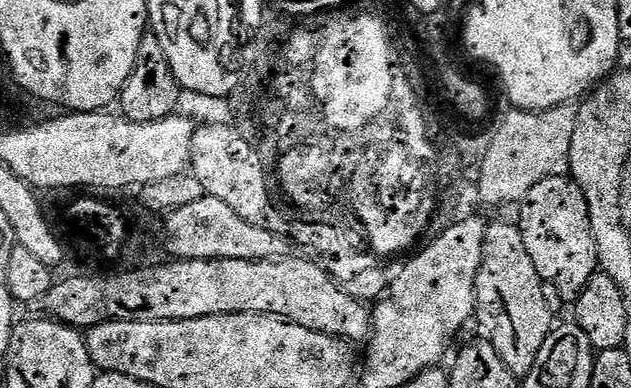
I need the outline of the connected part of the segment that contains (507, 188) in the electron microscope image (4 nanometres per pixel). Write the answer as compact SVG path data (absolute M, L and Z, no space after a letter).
M568 103L562 106L556 106L552 110L517 110L515 108L509 109L509 114L503 117L505 123L504 131L501 131L500 138L497 139L496 146L493 146L492 152L489 155L489 166L484 168L483 191L484 198L489 202L500 202L504 199L517 198L522 193L530 192L530 188L534 188L534 184L542 184L542 180L547 178L562 178L571 171L569 162L570 150L573 147L574 131L577 128L578 116L580 115L579 107L575 103Z

